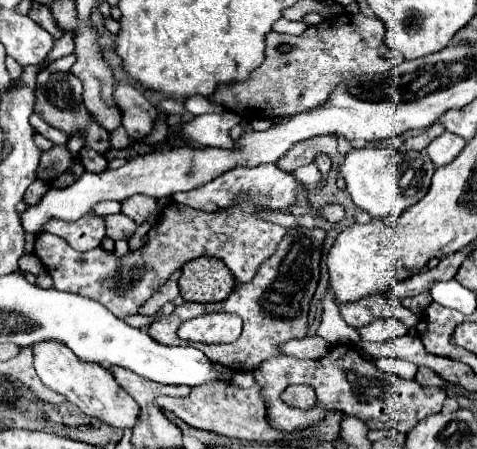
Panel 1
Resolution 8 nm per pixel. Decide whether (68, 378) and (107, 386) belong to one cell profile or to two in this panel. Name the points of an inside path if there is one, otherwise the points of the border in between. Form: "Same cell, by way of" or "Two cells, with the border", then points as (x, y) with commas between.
Same cell, by way of (87, 380)

